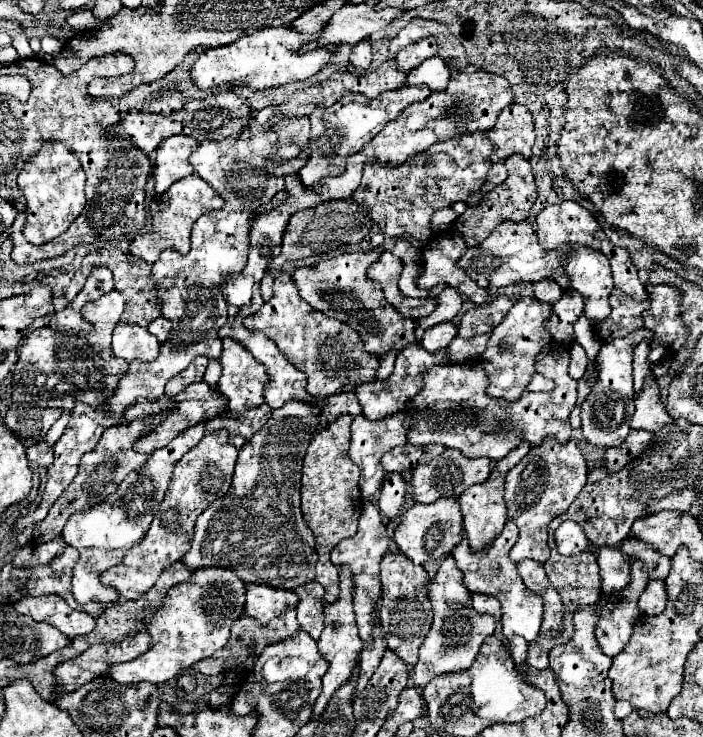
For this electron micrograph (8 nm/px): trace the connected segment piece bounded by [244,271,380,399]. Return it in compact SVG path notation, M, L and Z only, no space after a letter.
M278 271L274 277L274 295L254 315L244 319L244 327L252 331L264 331L280 349L280 353L300 371L308 375L306 391L312 397L324 399L336 393L346 383L374 381L380 361L364 351L360 335L346 323L326 317L322 311L310 307L298 293L294 279L286 271Z

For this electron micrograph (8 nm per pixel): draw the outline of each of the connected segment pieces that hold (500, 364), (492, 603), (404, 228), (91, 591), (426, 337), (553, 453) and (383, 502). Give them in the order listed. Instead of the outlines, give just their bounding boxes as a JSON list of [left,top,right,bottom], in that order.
[[480,297,552,401],[472,595,500,625],[352,131,492,243],[62,419,208,603],[422,323,458,353],[504,437,586,565],[378,473,406,519]]

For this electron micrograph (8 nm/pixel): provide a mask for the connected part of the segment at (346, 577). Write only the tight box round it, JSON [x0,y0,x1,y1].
[312,567,364,719]

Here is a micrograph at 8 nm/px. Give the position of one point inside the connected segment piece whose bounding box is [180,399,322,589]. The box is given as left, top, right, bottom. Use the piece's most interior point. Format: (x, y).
(257, 529)

